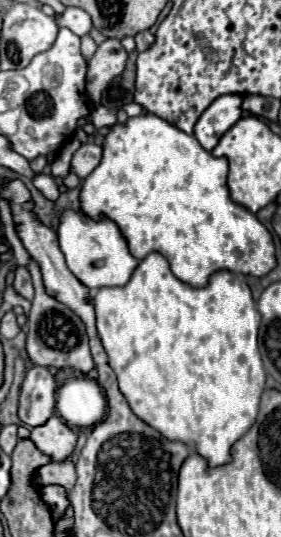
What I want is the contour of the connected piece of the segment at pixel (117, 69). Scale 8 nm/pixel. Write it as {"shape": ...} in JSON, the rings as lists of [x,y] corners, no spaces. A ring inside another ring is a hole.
{"shape":[[[107,39],[97,47],[97,53],[87,63],[87,97],[93,105],[99,105],[103,89],[123,73],[127,51],[119,39]]]}

